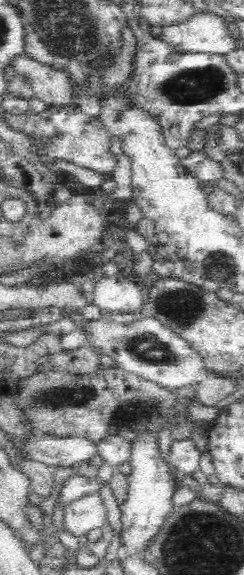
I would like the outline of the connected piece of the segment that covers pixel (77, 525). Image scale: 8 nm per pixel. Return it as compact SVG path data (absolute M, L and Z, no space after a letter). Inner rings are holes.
M100 491L84 494L64 508L64 530L74 536L89 534L106 524L106 504Z

